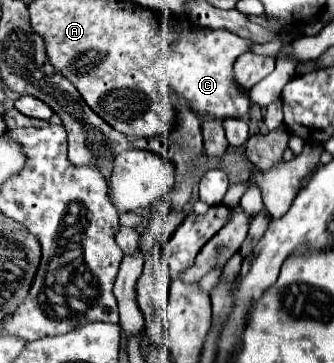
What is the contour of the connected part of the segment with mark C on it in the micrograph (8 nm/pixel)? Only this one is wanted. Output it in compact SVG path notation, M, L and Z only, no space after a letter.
M184 23L184 29L180 29L180 35L176 39L174 45L170 45L168 49L168 55L166 57L160 57L156 59L148 69L146 73L154 79L160 79L164 81L174 93L178 93L186 105L192 109L192 111L198 111L198 115L206 113L206 115L212 115L214 119L226 119L226 117L246 117L250 113L250 107L252 107L252 99L250 99L250 91L244 89L236 77L234 77L234 61L242 55L242 53L248 53L252 51L252 41L250 39L244 39L244 37L238 37L226 29L194 29L190 27L190 23Z

